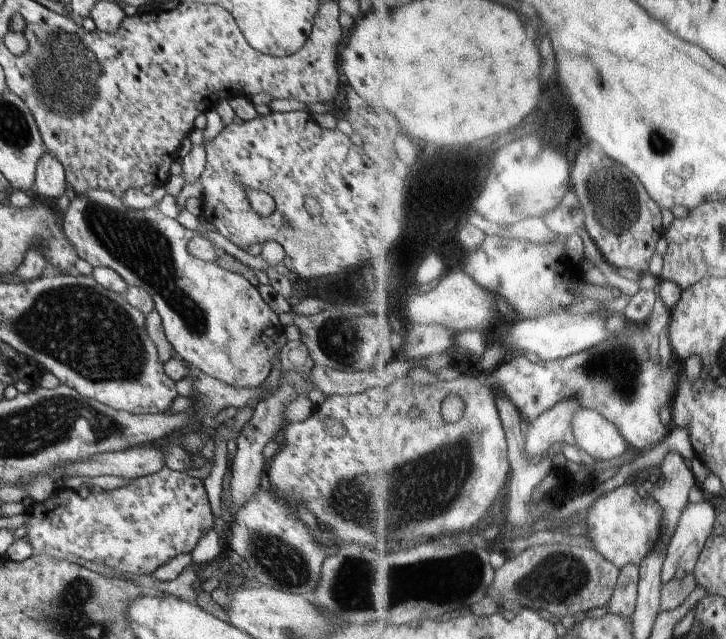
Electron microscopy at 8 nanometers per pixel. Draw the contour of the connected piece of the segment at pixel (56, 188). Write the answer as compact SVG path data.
M45 152L36 169L35 181L32 185L34 192L38 194L39 198L52 203L66 194L66 186L67 182L62 164Z

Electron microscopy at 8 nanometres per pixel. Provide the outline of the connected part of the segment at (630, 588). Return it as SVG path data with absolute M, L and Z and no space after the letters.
M628 564L623 568L616 594L608 608L610 614L634 616L639 607L641 572L640 564Z

